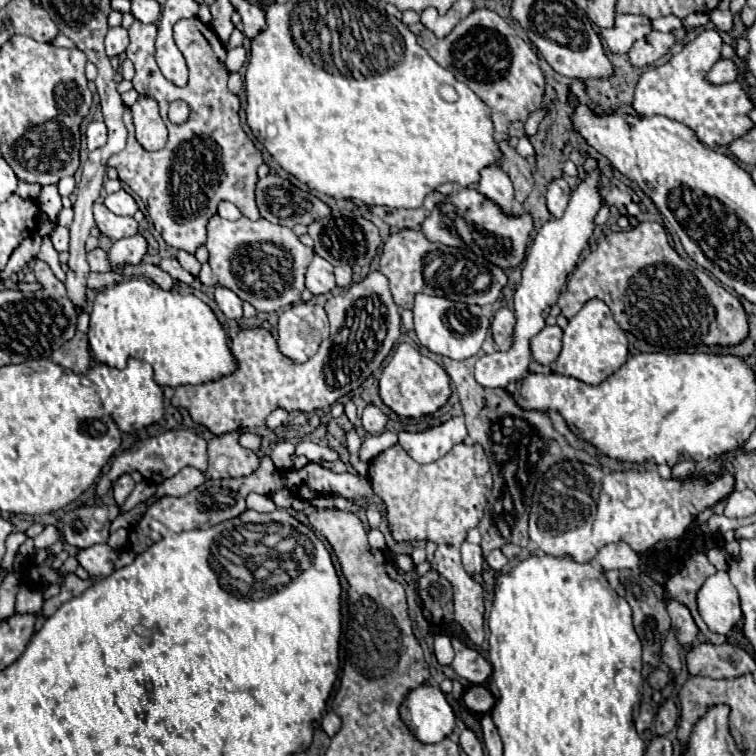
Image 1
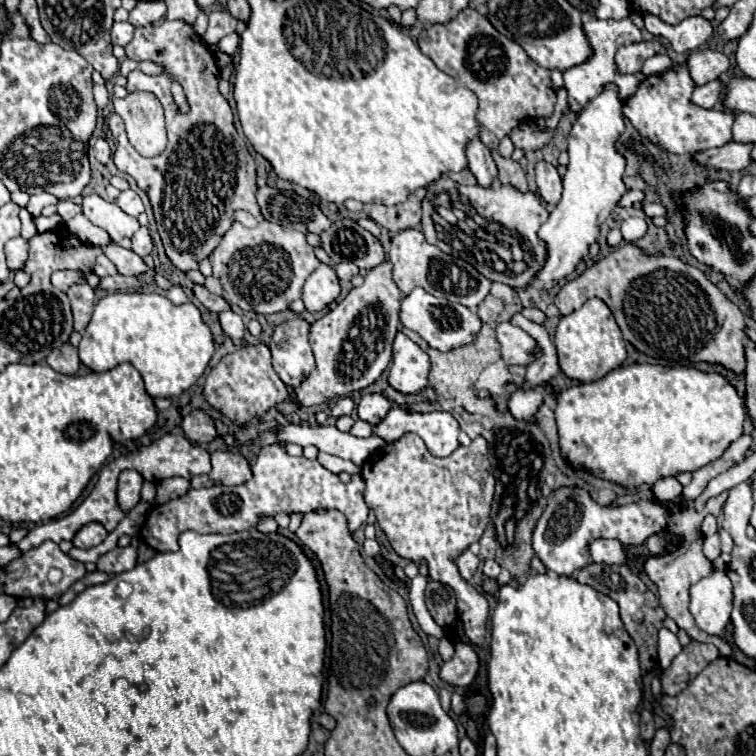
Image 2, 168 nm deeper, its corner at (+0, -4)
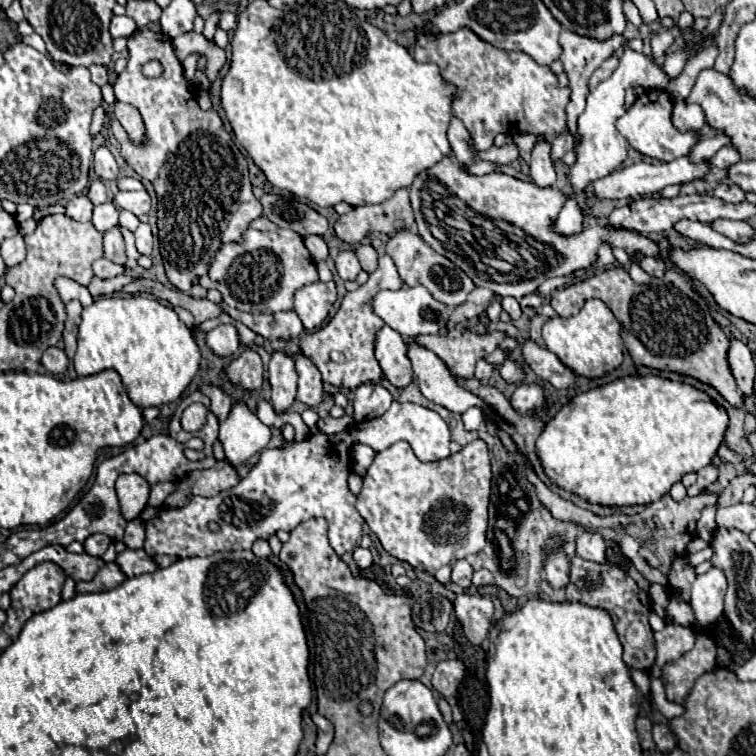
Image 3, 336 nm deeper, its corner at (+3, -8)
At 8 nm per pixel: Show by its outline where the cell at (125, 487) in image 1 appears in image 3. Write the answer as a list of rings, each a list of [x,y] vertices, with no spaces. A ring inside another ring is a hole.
[[[120,474],[116,480],[116,494],[120,500],[120,512],[126,520],[140,516],[148,502],[150,484],[138,474]]]

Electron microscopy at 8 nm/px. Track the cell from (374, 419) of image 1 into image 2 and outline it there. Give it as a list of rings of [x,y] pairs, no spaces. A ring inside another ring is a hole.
[[[373,392],[361,398],[361,402],[357,404],[357,414],[361,420],[369,422],[371,426],[377,426],[385,418],[389,408],[391,408],[391,402],[383,394]]]

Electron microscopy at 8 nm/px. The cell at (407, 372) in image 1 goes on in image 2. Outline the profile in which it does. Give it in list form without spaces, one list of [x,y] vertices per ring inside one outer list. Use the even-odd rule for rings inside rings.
[[[399,330],[393,342],[389,384],[403,394],[415,394],[425,390],[427,374],[429,374],[429,356]]]

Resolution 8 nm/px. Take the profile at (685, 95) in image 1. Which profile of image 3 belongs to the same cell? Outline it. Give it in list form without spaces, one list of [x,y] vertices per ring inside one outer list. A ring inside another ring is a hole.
[[[646,90],[642,96],[636,98],[636,102],[628,108],[628,112],[618,118],[616,128],[620,130],[620,134],[624,134],[628,144],[632,148],[636,148],[638,152],[642,152],[644,156],[656,158],[660,162],[670,162],[672,158],[690,154],[692,148],[700,140],[698,130],[680,132],[674,126],[672,108],[674,108],[674,98],[670,96],[670,92],[666,92],[666,90]]]

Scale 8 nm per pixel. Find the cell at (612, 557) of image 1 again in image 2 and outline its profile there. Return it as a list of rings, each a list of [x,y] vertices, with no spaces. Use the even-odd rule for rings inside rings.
[[[595,540],[589,546],[591,560],[599,564],[623,564],[625,562],[625,550],[619,540]]]

